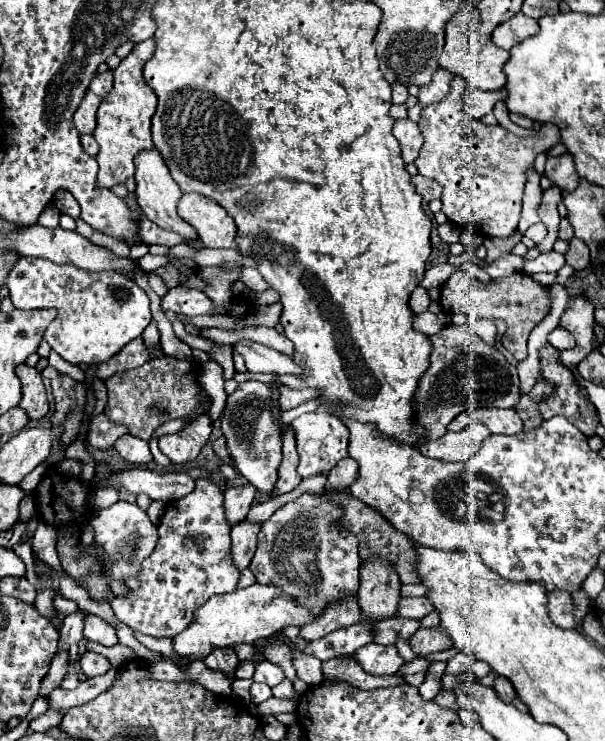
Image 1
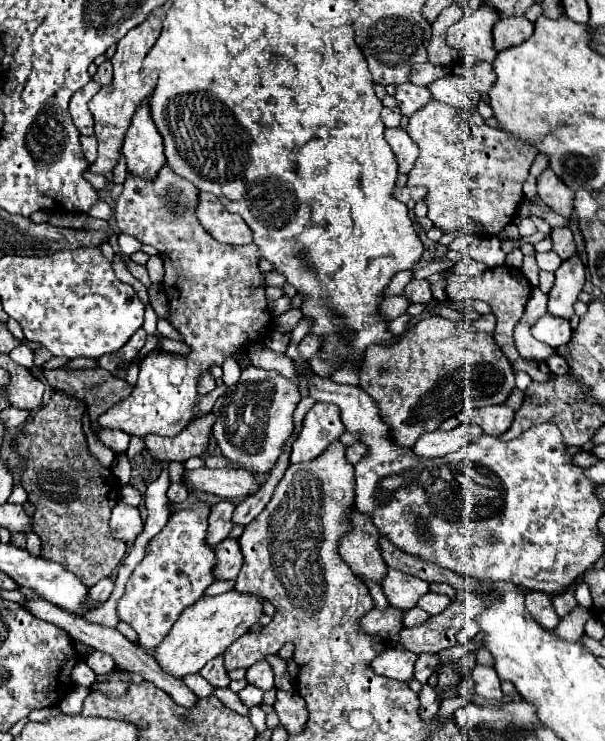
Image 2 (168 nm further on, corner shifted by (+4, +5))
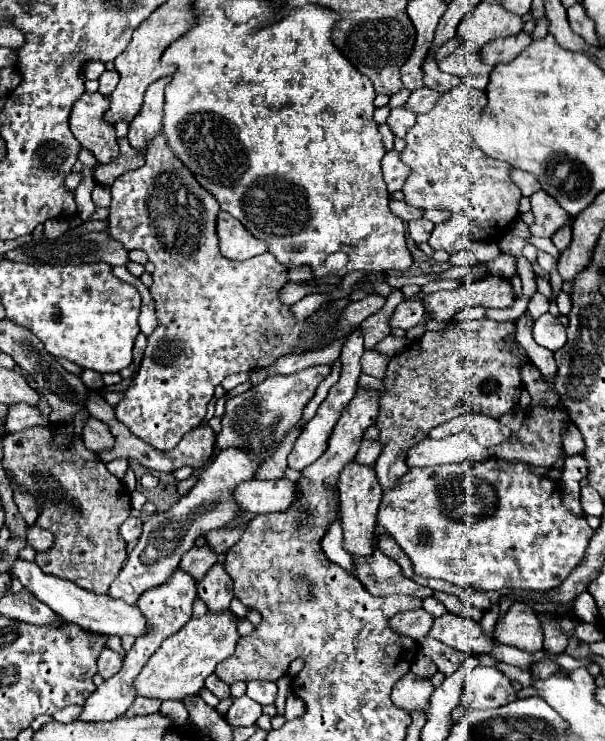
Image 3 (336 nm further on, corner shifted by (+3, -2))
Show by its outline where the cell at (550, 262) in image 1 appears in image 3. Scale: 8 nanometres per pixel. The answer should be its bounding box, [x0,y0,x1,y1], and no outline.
[537,252,557,274]

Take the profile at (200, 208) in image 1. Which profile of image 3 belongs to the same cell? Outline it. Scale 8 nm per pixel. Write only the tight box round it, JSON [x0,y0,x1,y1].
[217,210,267,260]

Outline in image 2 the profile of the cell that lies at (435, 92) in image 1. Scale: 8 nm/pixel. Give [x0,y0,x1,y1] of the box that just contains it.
[396,83,432,117]

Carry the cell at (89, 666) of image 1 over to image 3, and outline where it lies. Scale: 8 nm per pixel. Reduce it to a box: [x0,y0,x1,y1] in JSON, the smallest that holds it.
[97,648,123,680]

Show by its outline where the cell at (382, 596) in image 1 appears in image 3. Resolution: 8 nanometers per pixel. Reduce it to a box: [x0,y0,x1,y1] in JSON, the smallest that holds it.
[339,462,383,558]

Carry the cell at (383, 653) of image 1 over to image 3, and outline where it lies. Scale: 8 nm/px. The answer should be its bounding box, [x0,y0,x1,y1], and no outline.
[391,672,433,712]

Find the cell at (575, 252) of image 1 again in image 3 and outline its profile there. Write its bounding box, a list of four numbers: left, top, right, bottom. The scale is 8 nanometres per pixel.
[553,224,571,252]

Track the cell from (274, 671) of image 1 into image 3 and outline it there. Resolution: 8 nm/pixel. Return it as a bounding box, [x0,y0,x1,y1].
[247,680,277,704]

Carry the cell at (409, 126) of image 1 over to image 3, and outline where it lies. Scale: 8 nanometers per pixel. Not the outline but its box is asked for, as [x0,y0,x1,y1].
[381,150,411,192]

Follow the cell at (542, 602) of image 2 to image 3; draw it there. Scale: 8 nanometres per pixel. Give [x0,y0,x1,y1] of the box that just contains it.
[495,602,543,652]

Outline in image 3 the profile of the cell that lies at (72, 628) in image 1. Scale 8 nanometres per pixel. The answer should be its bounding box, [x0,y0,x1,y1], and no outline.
[109,448,259,604]

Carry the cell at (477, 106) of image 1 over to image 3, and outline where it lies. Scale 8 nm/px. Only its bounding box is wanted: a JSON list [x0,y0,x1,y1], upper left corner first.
[405,88,443,112]

